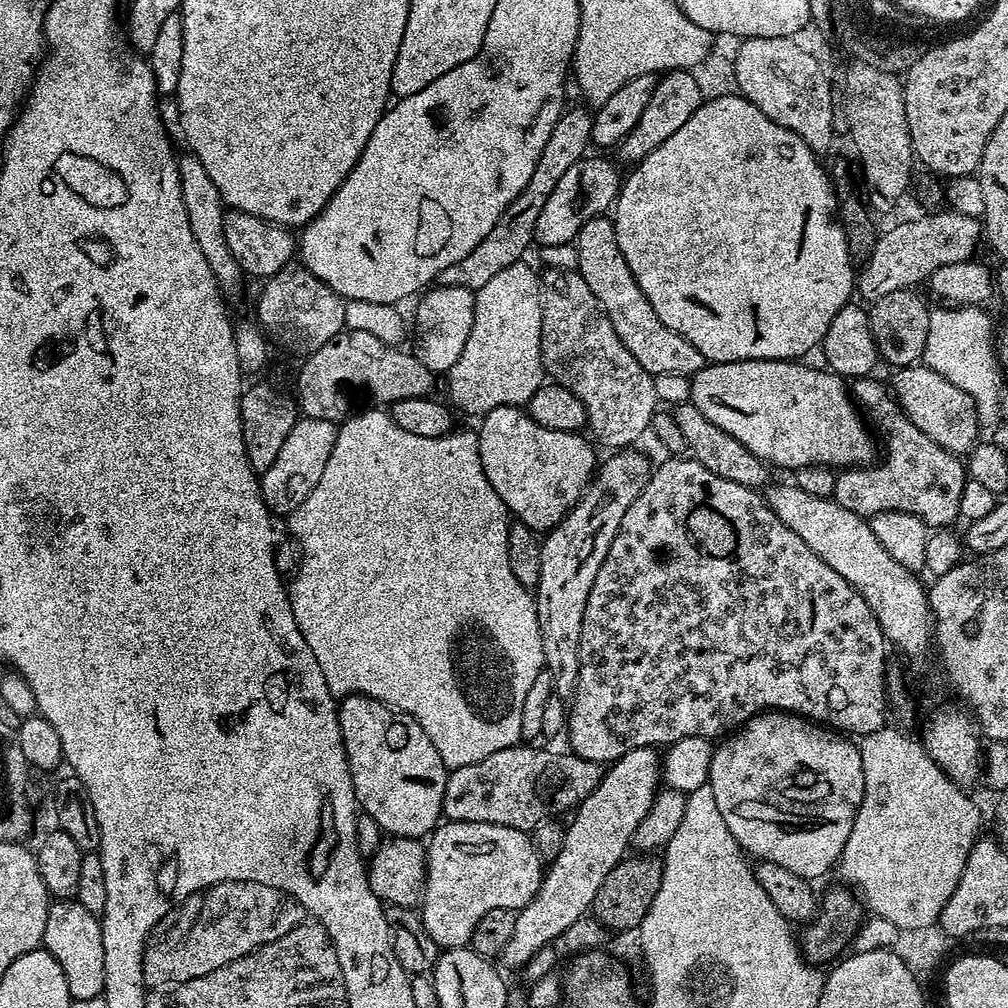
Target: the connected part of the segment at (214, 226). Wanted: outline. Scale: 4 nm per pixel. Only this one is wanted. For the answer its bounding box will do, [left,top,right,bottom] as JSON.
[178,154,246,298]

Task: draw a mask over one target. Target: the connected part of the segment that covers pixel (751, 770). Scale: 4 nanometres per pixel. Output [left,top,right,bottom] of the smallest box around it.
[708,710,864,882]

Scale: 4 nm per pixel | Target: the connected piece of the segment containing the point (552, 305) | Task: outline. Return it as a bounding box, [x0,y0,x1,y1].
[539,268,658,450]

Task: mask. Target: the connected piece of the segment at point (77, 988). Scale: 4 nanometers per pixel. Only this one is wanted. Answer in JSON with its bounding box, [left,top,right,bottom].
[43,900,106,1001]

